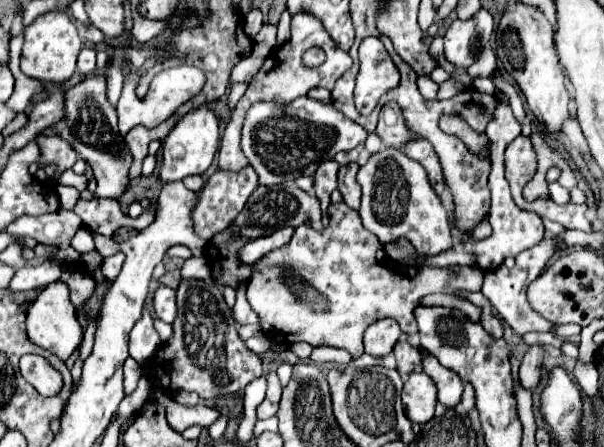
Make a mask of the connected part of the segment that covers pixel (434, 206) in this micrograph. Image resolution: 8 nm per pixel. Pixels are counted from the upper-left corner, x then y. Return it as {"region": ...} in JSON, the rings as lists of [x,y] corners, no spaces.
{"region":[[[397,149],[379,151],[359,169],[357,183],[363,191],[359,209],[361,223],[365,229],[375,233],[381,243],[405,237],[421,257],[423,253],[437,255],[453,247],[449,213],[433,191],[425,169],[417,161]]]}

